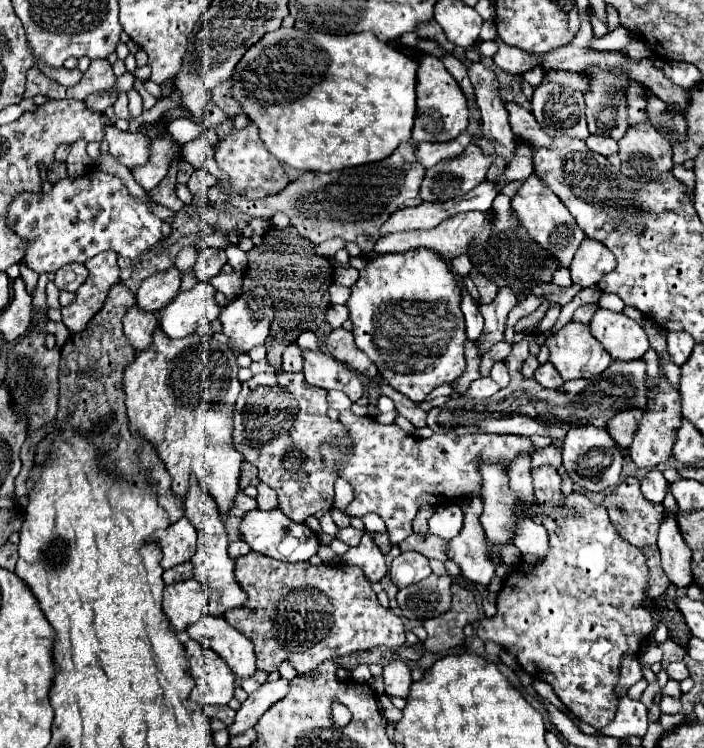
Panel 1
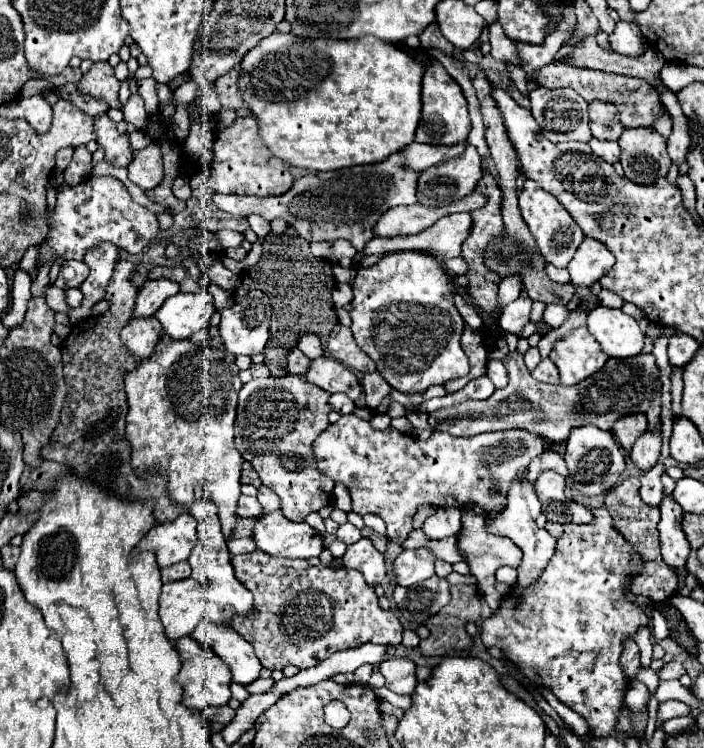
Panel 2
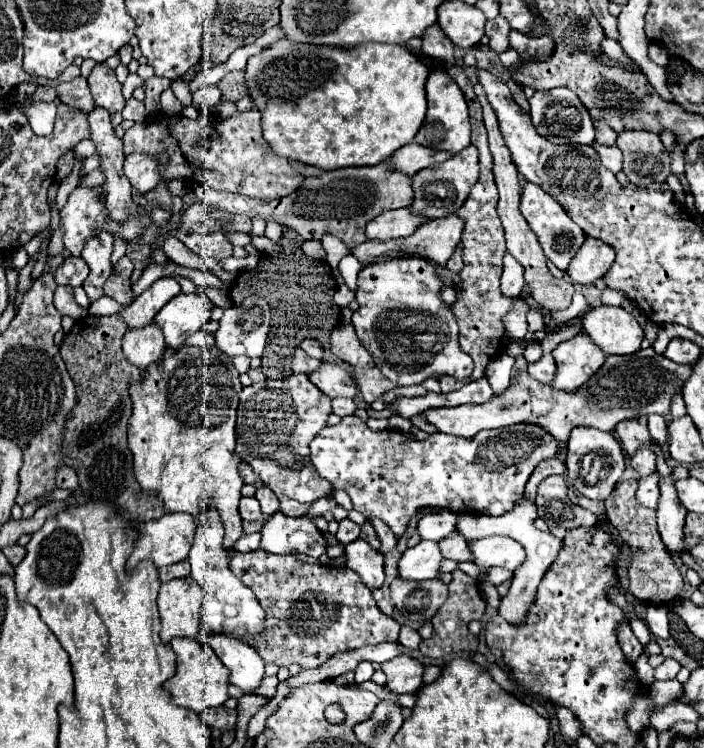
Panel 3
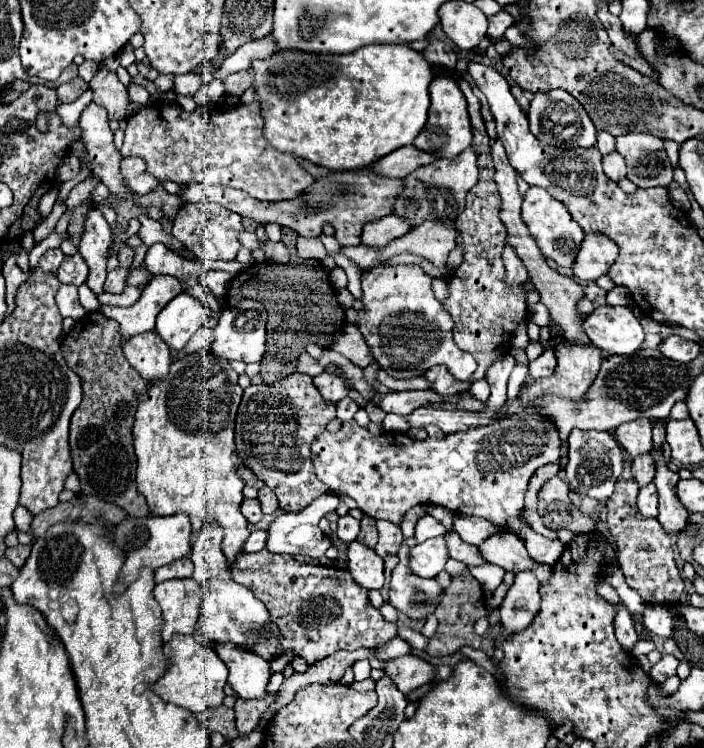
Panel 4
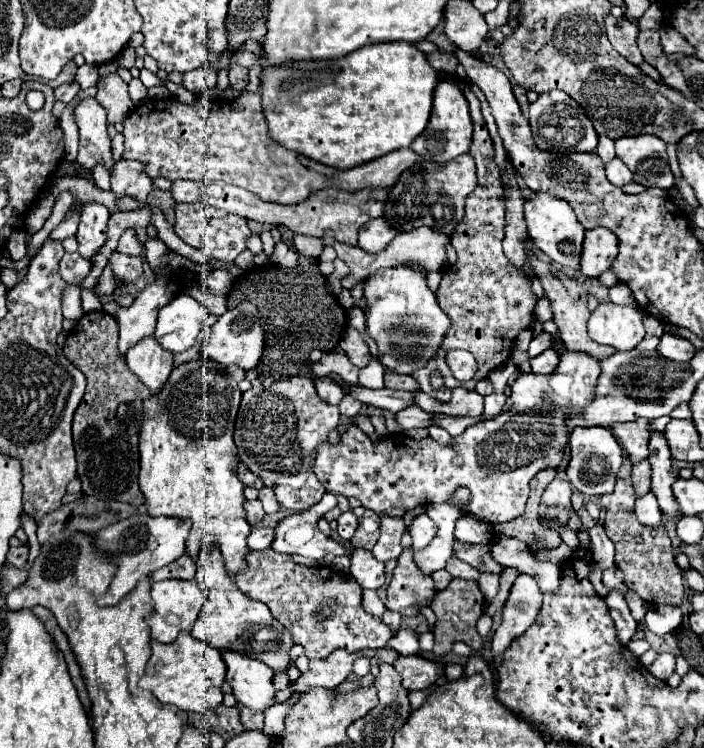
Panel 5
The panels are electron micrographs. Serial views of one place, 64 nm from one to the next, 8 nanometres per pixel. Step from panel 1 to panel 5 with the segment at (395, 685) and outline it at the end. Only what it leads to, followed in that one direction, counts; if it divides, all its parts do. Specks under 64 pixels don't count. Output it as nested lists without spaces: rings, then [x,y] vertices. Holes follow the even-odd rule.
[[[400,656],[394,662],[396,672],[402,678],[402,686],[406,690],[426,690],[432,684],[436,684],[436,680],[440,680],[444,676],[444,664],[442,662],[434,662],[434,660],[426,660],[422,656]]]

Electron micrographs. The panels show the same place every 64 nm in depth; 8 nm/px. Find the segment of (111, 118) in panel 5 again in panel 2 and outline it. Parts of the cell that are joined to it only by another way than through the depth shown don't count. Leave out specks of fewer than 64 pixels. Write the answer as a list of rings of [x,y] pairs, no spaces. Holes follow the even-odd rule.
[[[94,62],[90,72],[84,74],[80,80],[80,90],[84,94],[90,94],[116,110],[122,106],[118,100],[118,88],[120,82],[116,80],[114,70],[108,62]]]

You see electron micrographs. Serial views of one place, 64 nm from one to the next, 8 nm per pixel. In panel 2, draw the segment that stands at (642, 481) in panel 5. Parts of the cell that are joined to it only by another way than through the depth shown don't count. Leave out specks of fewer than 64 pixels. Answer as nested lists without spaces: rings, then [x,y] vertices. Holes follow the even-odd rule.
[[[646,430],[646,434],[642,438],[638,438],[634,448],[630,450],[630,458],[636,464],[636,468],[640,468],[642,472],[652,470],[656,466],[656,462],[658,462],[660,446],[662,446],[660,432]]]

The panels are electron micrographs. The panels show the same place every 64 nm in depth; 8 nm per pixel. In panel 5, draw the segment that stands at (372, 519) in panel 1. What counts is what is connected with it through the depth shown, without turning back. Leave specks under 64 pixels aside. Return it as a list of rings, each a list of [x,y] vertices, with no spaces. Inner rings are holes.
[[[384,516],[380,522],[380,540],[376,542],[376,546],[372,548],[372,554],[380,560],[380,562],[388,562],[388,560],[396,560],[402,554],[402,546],[400,546],[400,536],[404,534],[406,524],[402,518],[390,518]]]

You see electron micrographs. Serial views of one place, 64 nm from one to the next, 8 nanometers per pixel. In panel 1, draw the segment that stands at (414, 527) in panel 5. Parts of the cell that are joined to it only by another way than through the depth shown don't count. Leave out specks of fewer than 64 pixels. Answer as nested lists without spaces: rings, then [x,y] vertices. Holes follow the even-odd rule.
[[[458,504],[438,506],[436,514],[428,520],[428,532],[450,540],[460,532],[462,520],[464,520],[464,514],[462,514],[462,508]]]

